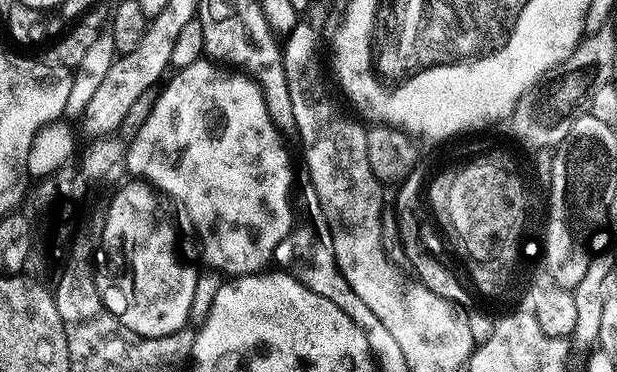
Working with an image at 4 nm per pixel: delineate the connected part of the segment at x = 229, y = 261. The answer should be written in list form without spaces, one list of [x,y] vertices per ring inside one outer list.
[[[201,59],[190,63],[190,67],[175,70],[163,82],[150,115],[128,143],[123,164],[128,165],[133,178],[147,181],[184,204],[200,236],[205,266],[223,275],[243,277],[246,273],[261,272],[272,252],[289,240],[294,229],[292,161],[283,140],[266,111],[264,96],[255,81],[241,72],[225,71],[219,64]]]

